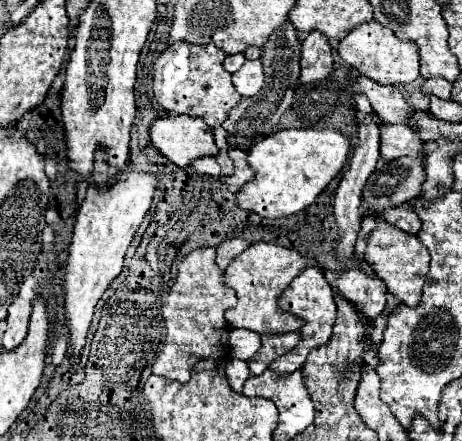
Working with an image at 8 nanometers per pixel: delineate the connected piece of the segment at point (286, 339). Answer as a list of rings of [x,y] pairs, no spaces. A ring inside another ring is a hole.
[[[298,331],[294,333],[282,333],[282,335],[264,335],[262,337],[262,347],[258,349],[258,353],[248,361],[250,365],[250,373],[252,375],[260,375],[266,371],[266,367],[278,359],[280,355],[292,351],[292,347],[296,347],[300,343],[302,335]]]

